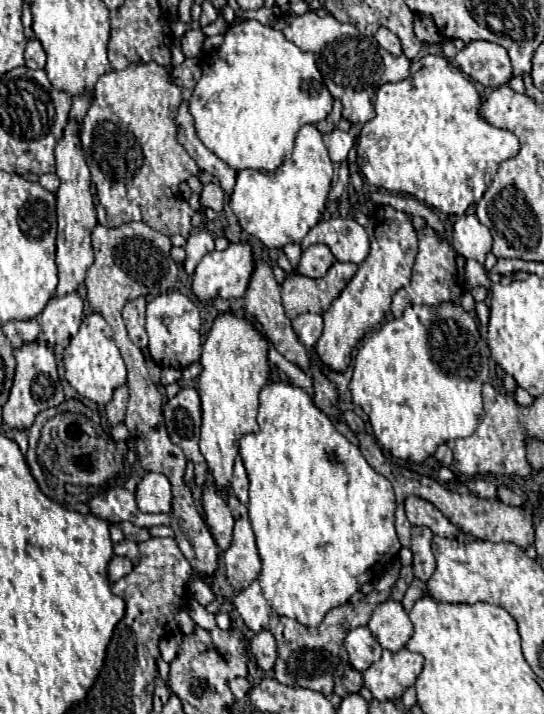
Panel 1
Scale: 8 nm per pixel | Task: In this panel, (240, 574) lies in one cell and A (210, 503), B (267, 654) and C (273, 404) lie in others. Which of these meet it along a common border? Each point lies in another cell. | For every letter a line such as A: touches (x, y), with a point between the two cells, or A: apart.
A: touches (232, 538)
B: apart
C: touches (255, 543)

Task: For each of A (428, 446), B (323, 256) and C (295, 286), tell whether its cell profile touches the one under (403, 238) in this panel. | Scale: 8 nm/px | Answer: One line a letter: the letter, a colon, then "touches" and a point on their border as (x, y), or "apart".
A: touches (368, 331)
B: apart
C: touches (341, 291)

